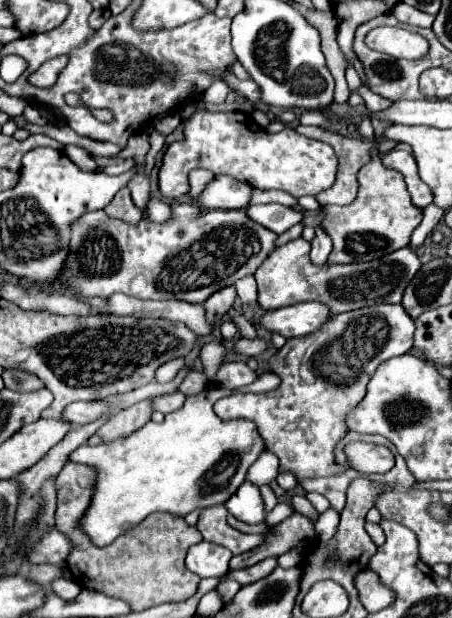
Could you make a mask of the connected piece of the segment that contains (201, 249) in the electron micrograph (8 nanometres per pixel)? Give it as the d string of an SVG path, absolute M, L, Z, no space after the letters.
M171 204L171 218L163 224L143 218L139 224L129 224L123 220L107 218L103 210L87 212L71 224L71 242L69 254L59 276L49 284L35 284L25 278L19 278L19 286L25 292L31 292L33 286L39 286L43 292L57 292L73 300L83 302L81 298L111 298L121 292L139 300L185 300L201 304L217 292L219 288L235 284L239 278L253 274L267 254L273 250L277 234L253 222L245 210L209 210L201 212L193 204Z

